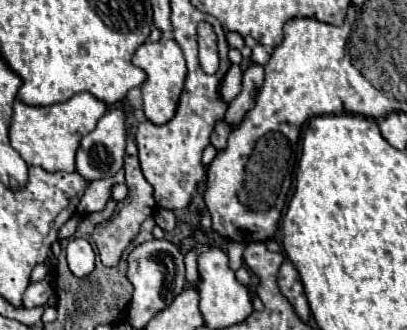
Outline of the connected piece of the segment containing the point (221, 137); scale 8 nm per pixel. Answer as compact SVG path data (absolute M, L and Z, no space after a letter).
M218 123L218 125L216 125L216 129L212 131L212 137L210 137L212 147L214 147L216 151L224 151L224 149L226 149L226 139L228 139L228 135L230 135L228 125Z

